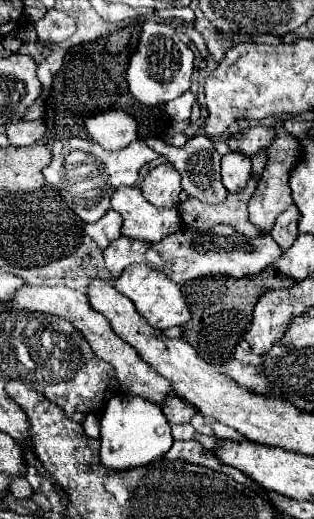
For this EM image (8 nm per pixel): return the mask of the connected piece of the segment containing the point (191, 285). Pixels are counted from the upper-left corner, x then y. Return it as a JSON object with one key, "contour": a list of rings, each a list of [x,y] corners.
{"contour":[[[273,265],[267,267],[259,275],[241,277],[241,279],[227,277],[227,279],[189,281],[187,285],[183,285],[183,293],[191,307],[191,319],[185,323],[183,339],[199,351],[199,357],[203,361],[219,367],[221,363],[225,363],[227,359],[233,357],[233,351],[239,345],[239,341],[243,339],[245,329],[251,325],[253,307],[259,301],[259,297],[263,293],[267,293],[269,289],[287,289],[291,285],[295,285],[295,279],[283,275]]]}

